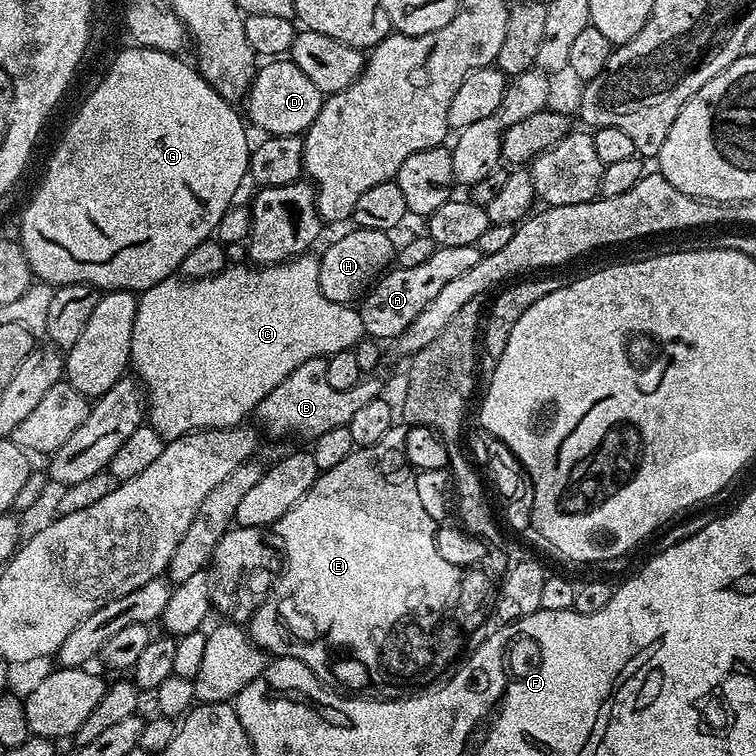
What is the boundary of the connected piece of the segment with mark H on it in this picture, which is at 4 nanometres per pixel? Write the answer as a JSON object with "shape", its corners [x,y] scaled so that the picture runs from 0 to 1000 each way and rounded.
{"shape":[[[466,302],[464,306],[444,316],[429,333],[422,337],[421,373],[437,399],[464,403],[470,401],[491,376],[507,361],[519,348],[524,339],[524,323],[519,320],[519,312],[503,304],[484,304],[483,302]]]}

